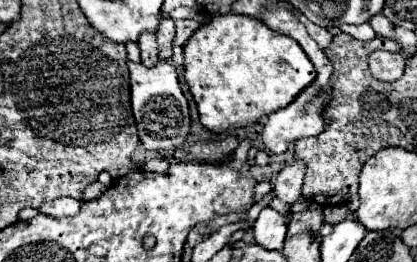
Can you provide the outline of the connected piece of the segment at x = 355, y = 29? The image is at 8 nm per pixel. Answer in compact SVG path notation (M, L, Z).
M362 23L362 25L342 25L340 31L352 35L352 37L356 37L356 39L364 39L364 41L366 41L366 39L372 39L372 37L376 35L374 29L372 29L368 23Z

